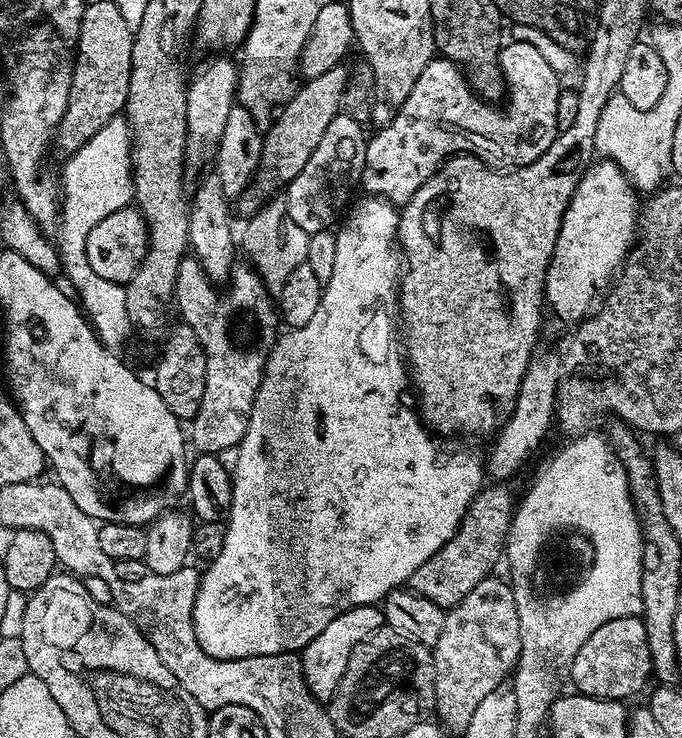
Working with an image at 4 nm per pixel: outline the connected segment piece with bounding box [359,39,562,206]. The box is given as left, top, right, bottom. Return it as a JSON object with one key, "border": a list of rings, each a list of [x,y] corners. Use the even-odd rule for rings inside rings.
{"border":[[[509,39],[507,43],[500,49],[500,74],[504,77],[506,85],[506,103],[503,105],[504,112],[495,103],[480,99],[472,90],[469,77],[462,71],[460,65],[452,63],[450,60],[443,58],[433,58],[426,66],[426,70],[422,70],[422,74],[418,74],[418,82],[414,82],[414,90],[410,90],[410,98],[406,98],[406,102],[402,102],[402,106],[394,114],[394,118],[389,124],[377,127],[376,133],[371,133],[368,136],[368,157],[362,166],[362,174],[360,175],[359,187],[365,188],[367,195],[372,198],[379,198],[387,200],[393,206],[402,206],[406,202],[410,202],[410,198],[414,194],[414,190],[418,190],[418,186],[422,186],[422,182],[426,182],[426,178],[431,176],[439,170],[441,164],[448,159],[449,156],[457,154],[467,154],[469,156],[479,156],[483,164],[497,170],[507,170],[509,168],[521,168],[530,162],[534,162],[537,156],[546,154],[548,147],[553,144],[558,135],[558,98],[562,91],[561,73],[554,70],[554,66],[550,66],[550,62],[546,62],[546,58],[542,58],[542,54],[534,46],[530,46],[530,42],[518,42],[517,40]],[[388,164],[392,168],[396,168],[400,164],[400,176],[396,172],[388,172]]]}

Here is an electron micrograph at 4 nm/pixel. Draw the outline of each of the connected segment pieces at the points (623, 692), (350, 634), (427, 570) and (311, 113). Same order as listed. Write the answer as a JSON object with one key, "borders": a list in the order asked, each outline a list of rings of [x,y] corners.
{"borders":[[[[640,616],[614,618],[606,626],[598,626],[590,638],[572,659],[570,673],[572,684],[582,696],[593,696],[599,700],[627,701],[627,696],[640,692],[653,675],[650,646],[646,642],[646,626]]],[[[377,605],[358,606],[338,614],[338,618],[334,618],[334,622],[330,622],[330,626],[326,626],[326,630],[318,634],[318,638],[314,638],[303,648],[299,658],[304,667],[304,681],[308,683],[308,689],[317,700],[327,702],[332,699],[338,682],[342,682],[346,674],[348,659],[350,654],[354,654],[354,646],[358,646],[367,636],[379,632],[383,627],[384,614]]],[[[492,482],[481,488],[479,494],[470,502],[468,512],[454,538],[450,538],[450,542],[446,542],[446,546],[442,546],[442,550],[438,550],[434,558],[426,558],[426,562],[422,562],[418,570],[414,570],[407,587],[447,610],[462,602],[462,598],[466,598],[466,594],[470,594],[470,590],[474,590],[478,582],[493,575],[497,571],[496,563],[499,560],[501,563],[505,555],[512,513],[518,503],[517,497],[512,497],[508,486],[504,482]]],[[[341,63],[326,70],[326,74],[318,74],[318,78],[305,79],[275,113],[274,119],[263,133],[264,145],[260,165],[254,177],[254,188],[262,195],[271,197],[275,188],[283,189],[294,178],[298,178],[302,166],[310,162],[310,154],[314,154],[318,142],[322,142],[326,126],[330,126],[330,122],[334,122],[334,118],[341,115],[349,75],[349,69]]]]}

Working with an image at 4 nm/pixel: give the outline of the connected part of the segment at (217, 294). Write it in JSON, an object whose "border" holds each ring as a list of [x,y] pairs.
{"border":[[[188,254],[178,266],[177,280],[173,286],[174,307],[176,306],[180,311],[179,319],[194,330],[194,336],[201,343],[206,362],[205,390],[202,395],[201,408],[190,421],[190,427],[192,427],[192,432],[190,428],[190,444],[191,447],[192,444],[196,447],[197,453],[217,454],[239,445],[252,417],[256,395],[264,377],[264,367],[268,365],[272,348],[278,339],[278,331],[276,332],[278,308],[274,303],[274,298],[266,290],[255,268],[240,267],[233,267],[226,286],[219,288],[209,280],[195,255]]]}

